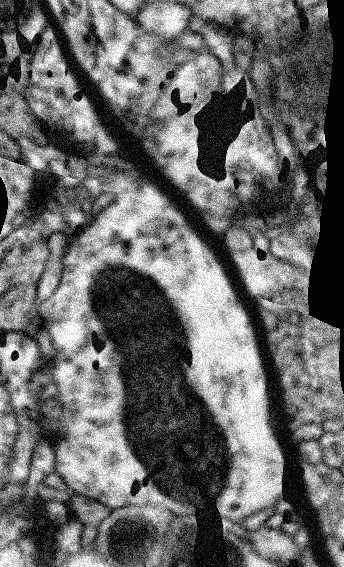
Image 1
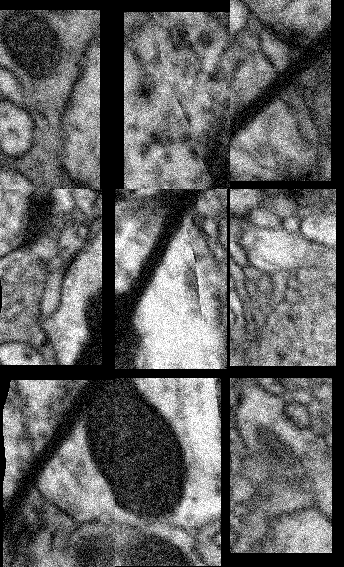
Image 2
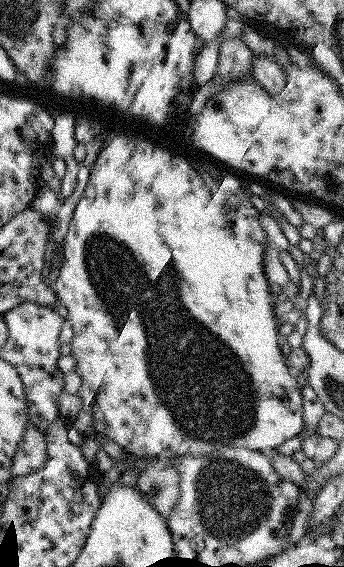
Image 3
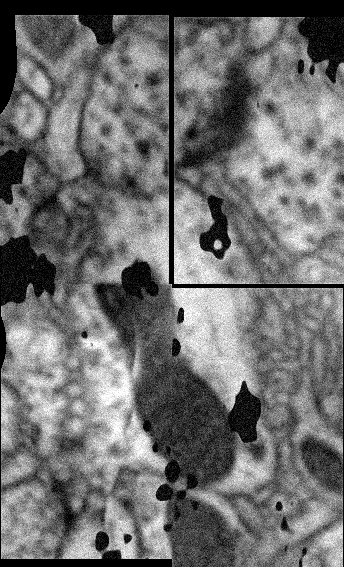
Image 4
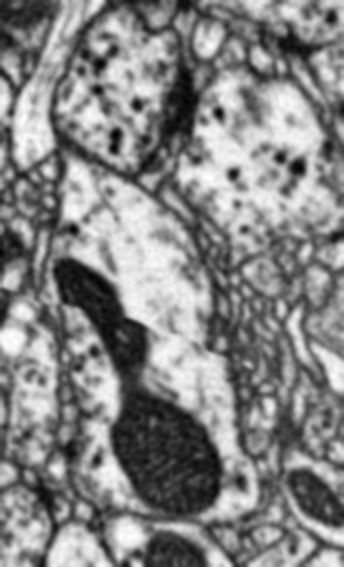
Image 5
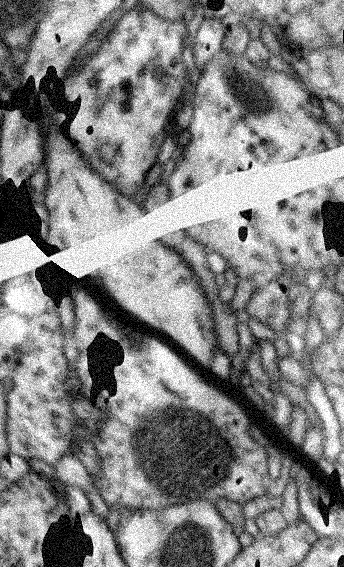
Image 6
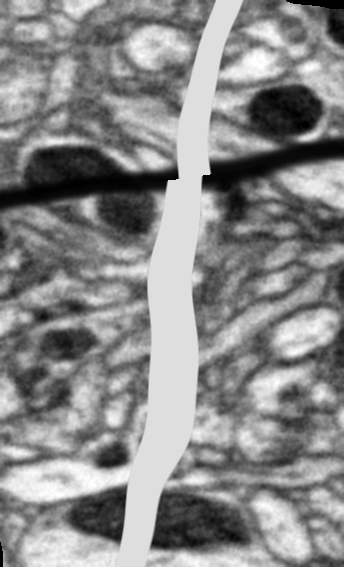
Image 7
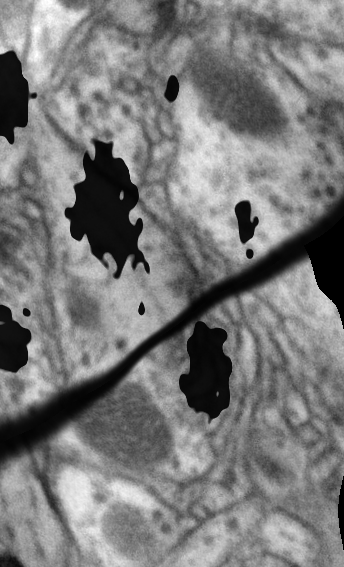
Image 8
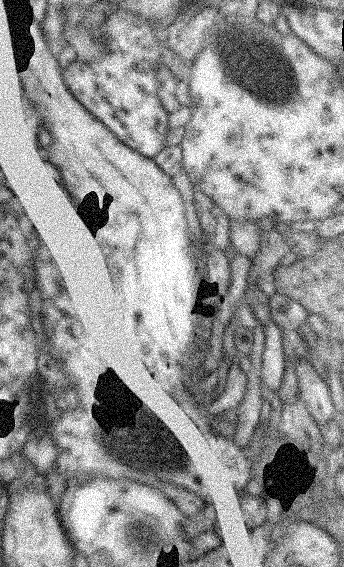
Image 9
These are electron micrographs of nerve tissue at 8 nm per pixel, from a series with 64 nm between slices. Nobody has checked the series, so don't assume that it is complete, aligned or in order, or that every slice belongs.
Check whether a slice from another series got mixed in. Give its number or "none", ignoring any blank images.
7

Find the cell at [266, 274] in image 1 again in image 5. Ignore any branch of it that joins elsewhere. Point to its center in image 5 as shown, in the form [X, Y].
[261, 272]

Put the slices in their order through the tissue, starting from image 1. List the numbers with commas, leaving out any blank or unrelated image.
1, 2, 3, 4, 5, 6, 8, 9

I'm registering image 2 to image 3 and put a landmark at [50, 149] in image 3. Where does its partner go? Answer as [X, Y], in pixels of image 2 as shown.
[46, 206]

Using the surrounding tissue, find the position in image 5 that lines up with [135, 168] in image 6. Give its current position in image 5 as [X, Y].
[134, 154]

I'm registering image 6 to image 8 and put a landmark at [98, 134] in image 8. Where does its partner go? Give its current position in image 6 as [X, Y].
[113, 132]

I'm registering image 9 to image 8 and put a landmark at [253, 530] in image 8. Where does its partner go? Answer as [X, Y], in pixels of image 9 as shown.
[287, 544]

